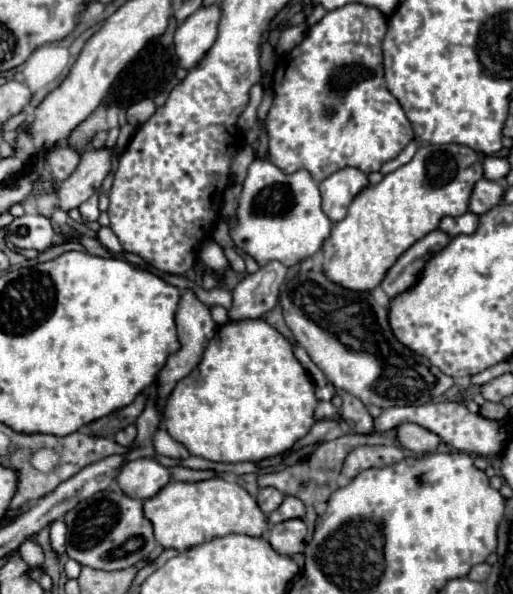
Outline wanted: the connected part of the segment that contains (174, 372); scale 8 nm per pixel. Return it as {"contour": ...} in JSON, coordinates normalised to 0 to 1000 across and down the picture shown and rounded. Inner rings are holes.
{"contour":[[[366,485],[363,492],[355,492],[351,512],[347,512],[347,572],[351,572],[351,589],[327,603],[324,616],[308,630],[308,646],[312,646],[312,657],[308,657],[312,677],[308,677],[308,684],[312,684],[312,690],[316,690],[327,663],[343,650],[343,643],[355,640],[359,633],[366,633],[370,623],[390,609],[390,603],[394,603],[394,596],[398,596],[409,569],[417,566],[417,559],[421,559],[421,545],[417,545],[417,539],[409,532],[405,515],[386,505],[386,498],[382,498],[378,488]]]}

